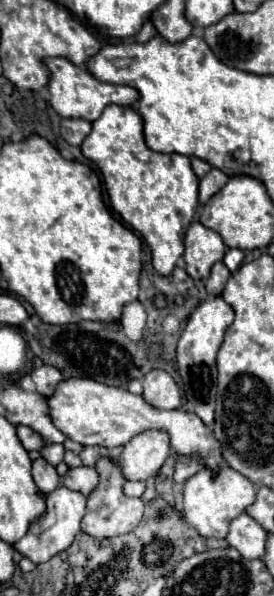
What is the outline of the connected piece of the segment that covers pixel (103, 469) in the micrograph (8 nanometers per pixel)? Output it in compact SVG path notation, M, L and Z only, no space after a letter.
M98 459L96 463L98 475L100 475L100 485L94 489L92 495L88 495L88 505L86 505L86 515L82 519L82 533L90 535L90 537L114 537L120 533L128 533L132 531L144 513L144 503L138 497L126 497L122 493L122 485L124 475L120 473L120 465L110 461L110 459Z

